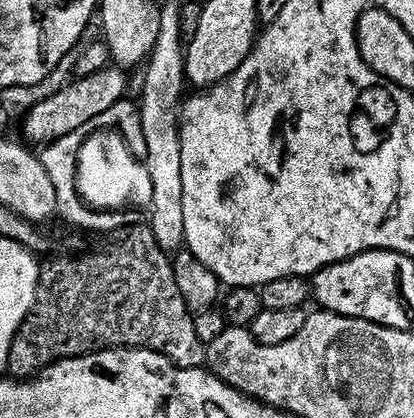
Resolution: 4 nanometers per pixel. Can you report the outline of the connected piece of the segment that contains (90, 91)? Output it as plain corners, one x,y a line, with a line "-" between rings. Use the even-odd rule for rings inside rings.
109,68
89,78
76,78
73,86
68,86
65,90
42,99
29,112
28,119
24,122
24,134
29,138
27,141
42,142
41,144
56,142
59,138
66,137
81,128
82,124
89,123
94,116
106,112
108,108
115,106
116,102
125,101
124,89
127,88
128,82
124,76
126,74
123,69

